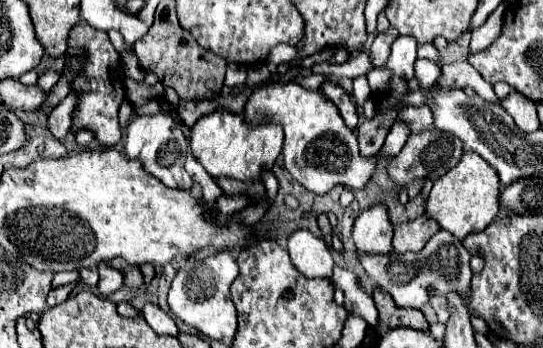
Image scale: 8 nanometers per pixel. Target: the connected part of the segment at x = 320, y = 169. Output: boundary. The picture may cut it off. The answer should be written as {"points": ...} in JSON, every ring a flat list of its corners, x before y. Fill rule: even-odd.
{"points":[[277,83,261,87,247,99,243,119,247,125,277,123,285,131,285,169,299,181,307,191,317,195,329,193,335,185,347,185,353,189,363,189,373,175,375,163,381,159,377,153,371,159,359,155,357,135,349,131,343,123,337,107,329,103,319,91,303,89,297,83]]}

